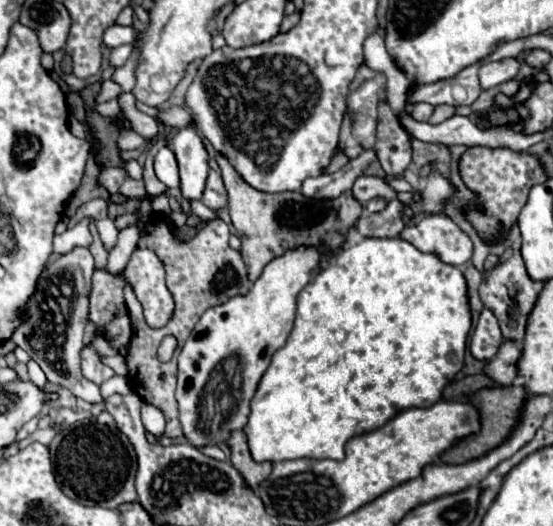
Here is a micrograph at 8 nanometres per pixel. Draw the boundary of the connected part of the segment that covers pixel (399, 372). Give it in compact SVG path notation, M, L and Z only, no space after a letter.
M400 237L394 239L362 239L360 243L342 249L336 257L332 257L324 269L320 269L310 285L298 295L298 311L292 333L282 349L272 355L272 361L262 375L256 395L250 401L250 415L248 423L244 425L246 443L250 455L256 463L264 461L284 461L284 459L298 459L298 457L318 457L318 459L342 459L346 457L344 447L346 441L358 433L366 433L370 429L382 427L390 417L400 413L402 409L410 407L430 407L442 397L442 389L454 379L454 375L462 369L464 351L466 351L466 335L470 331L470 307L466 295L466 279L460 269L442 263L438 257L418 251L408 241Z

